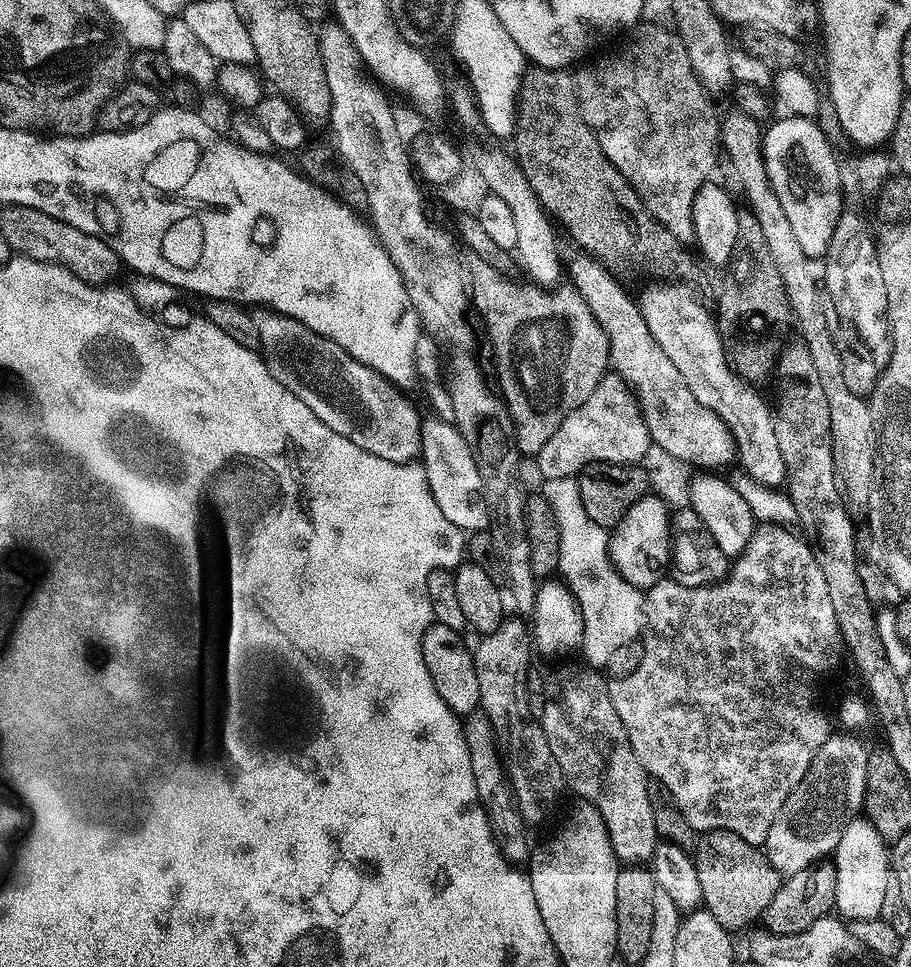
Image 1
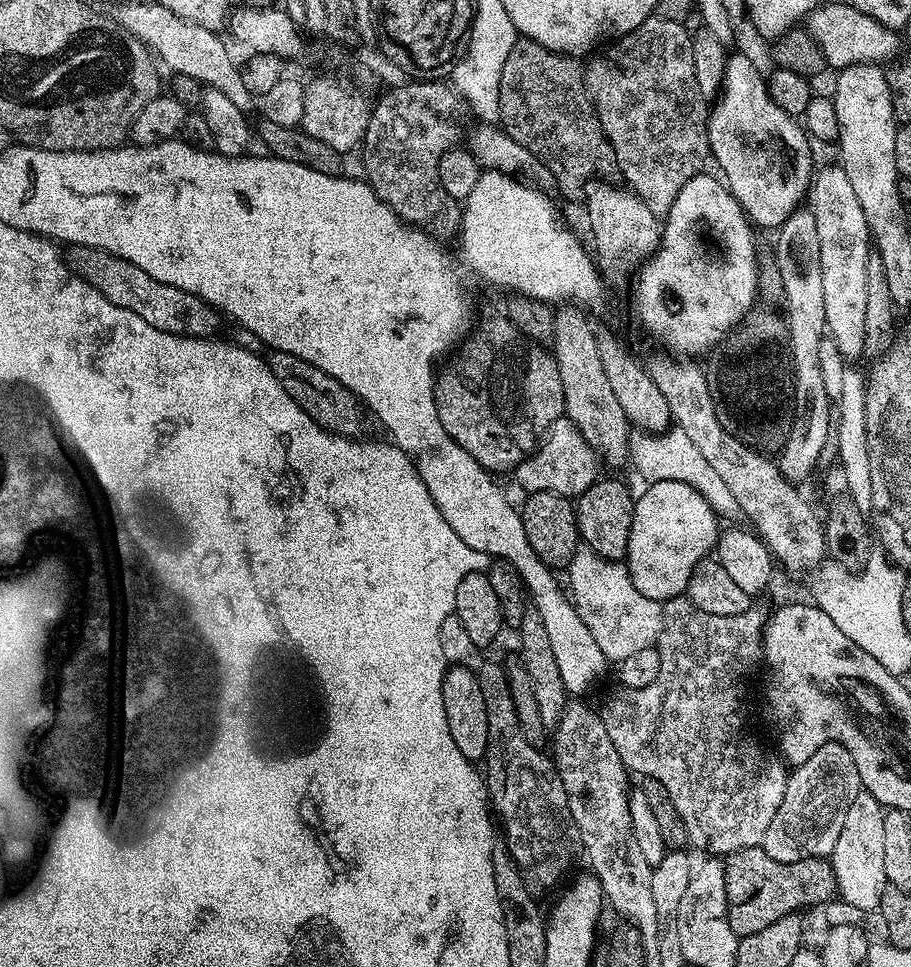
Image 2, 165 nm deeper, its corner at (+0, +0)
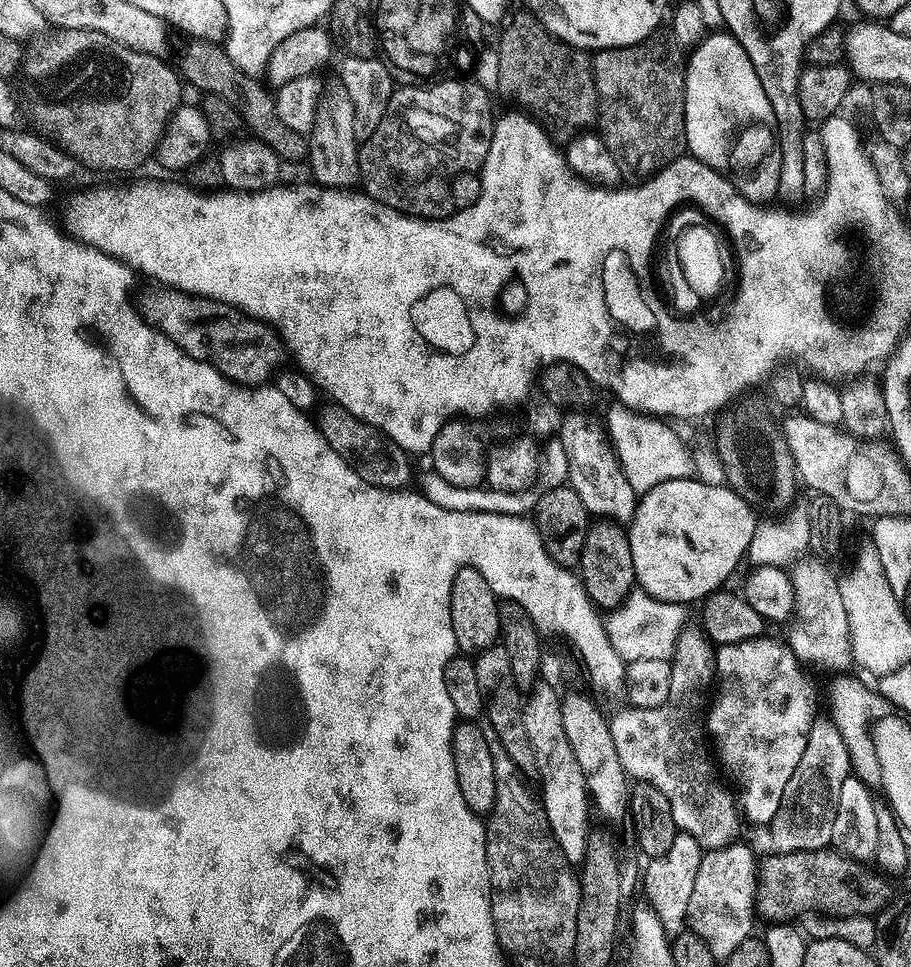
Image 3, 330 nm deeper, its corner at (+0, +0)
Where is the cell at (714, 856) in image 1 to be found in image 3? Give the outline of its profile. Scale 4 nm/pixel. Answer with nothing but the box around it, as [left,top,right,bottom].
[755,848,894,922]

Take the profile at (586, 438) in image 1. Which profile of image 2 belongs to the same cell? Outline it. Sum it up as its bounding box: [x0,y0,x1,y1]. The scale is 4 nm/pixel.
[514,418,598,498]

